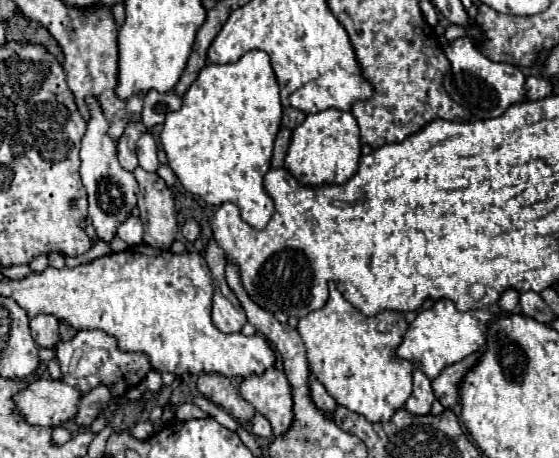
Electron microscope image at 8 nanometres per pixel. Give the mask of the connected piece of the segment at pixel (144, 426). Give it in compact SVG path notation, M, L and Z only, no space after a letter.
M148 419L136 423L131 430L131 434L135 438L142 440L152 436L153 433L154 433L154 427Z

